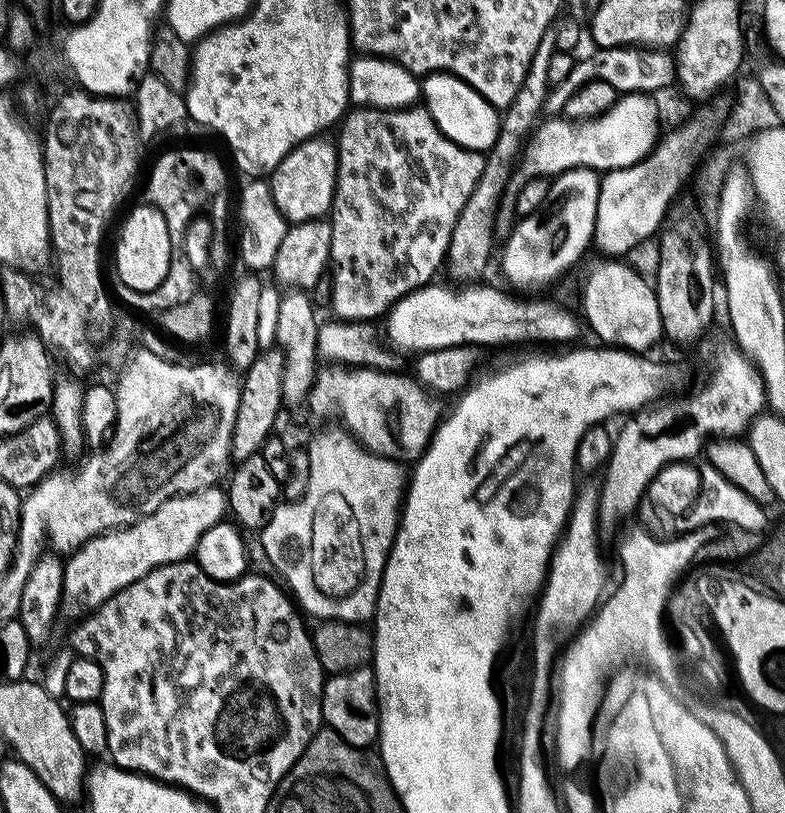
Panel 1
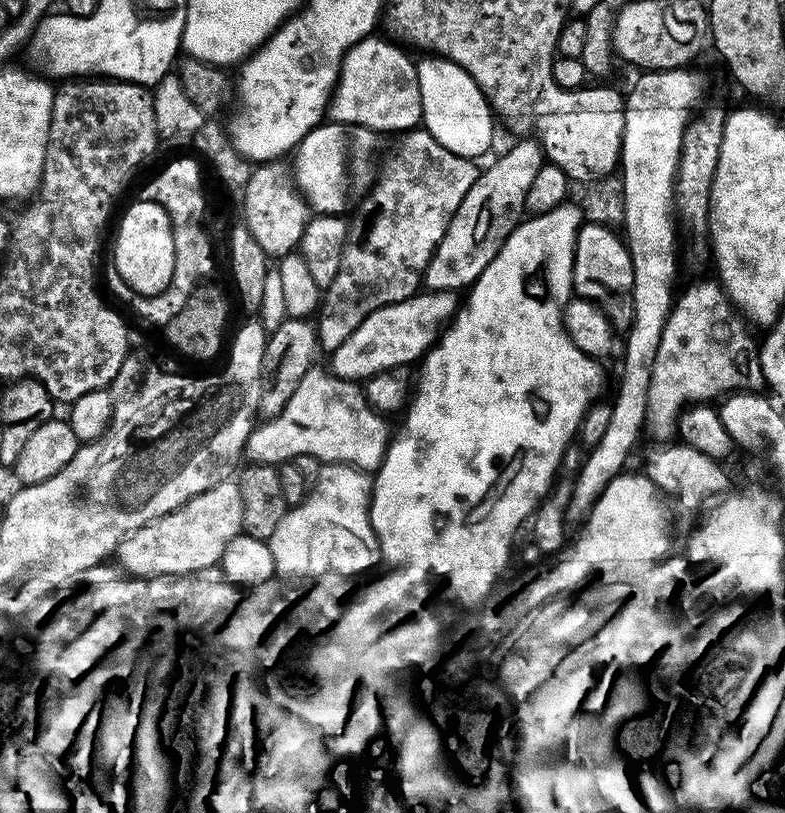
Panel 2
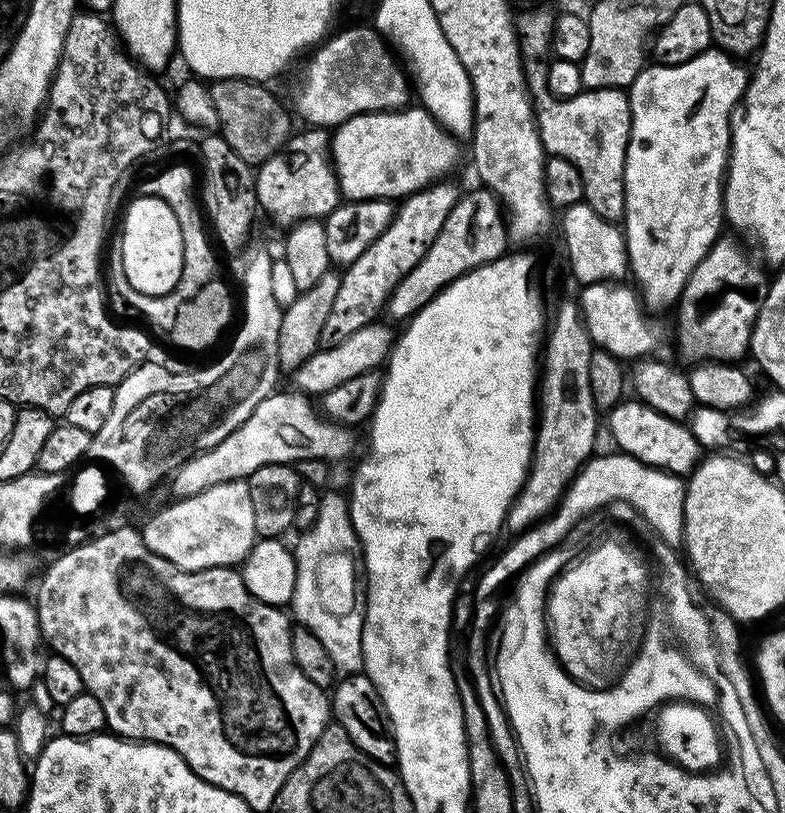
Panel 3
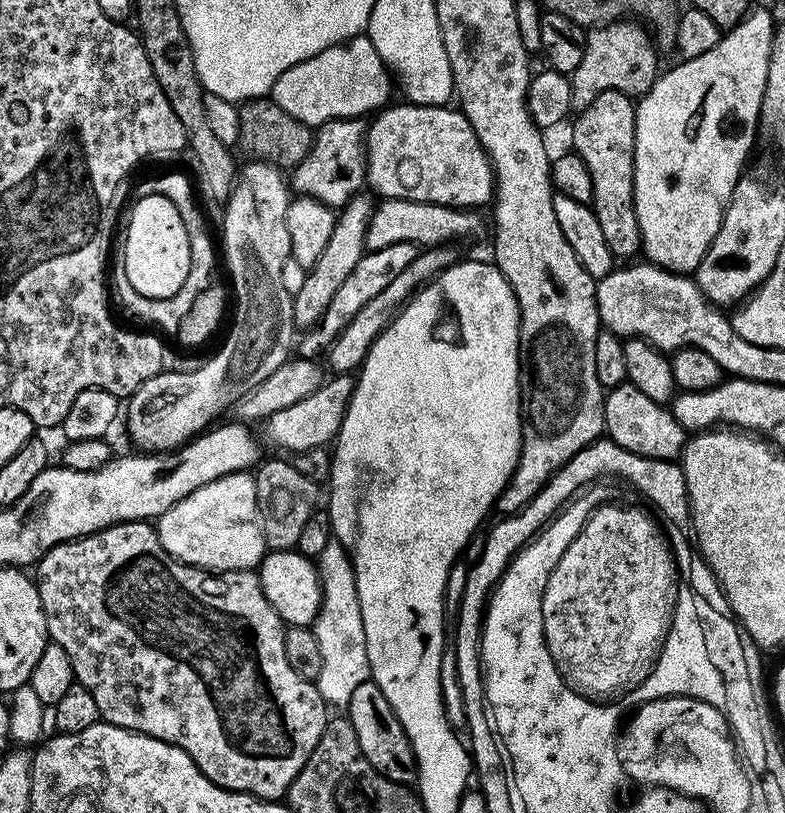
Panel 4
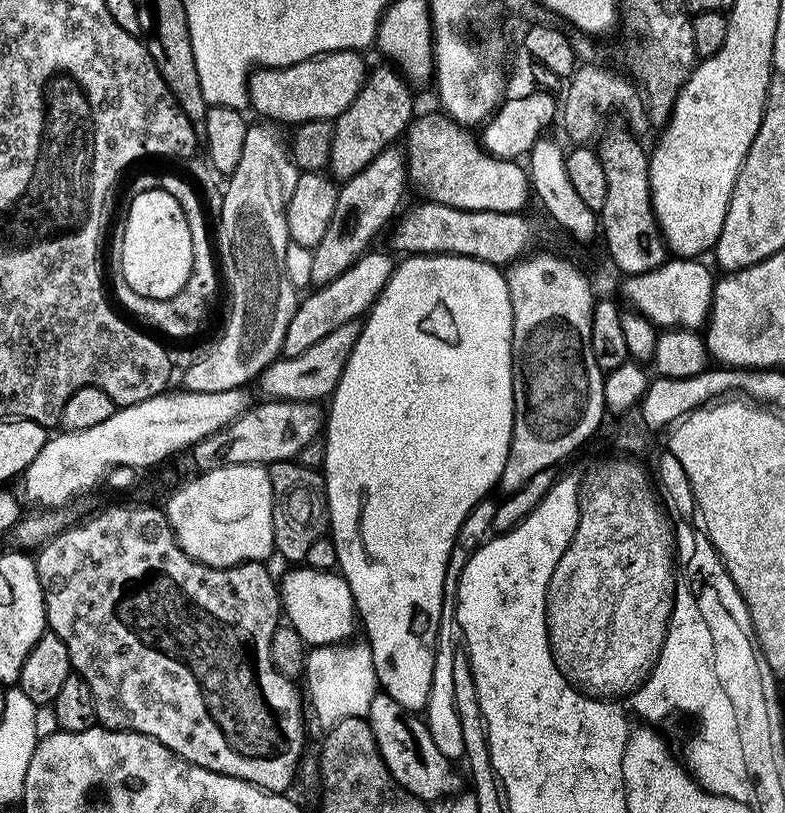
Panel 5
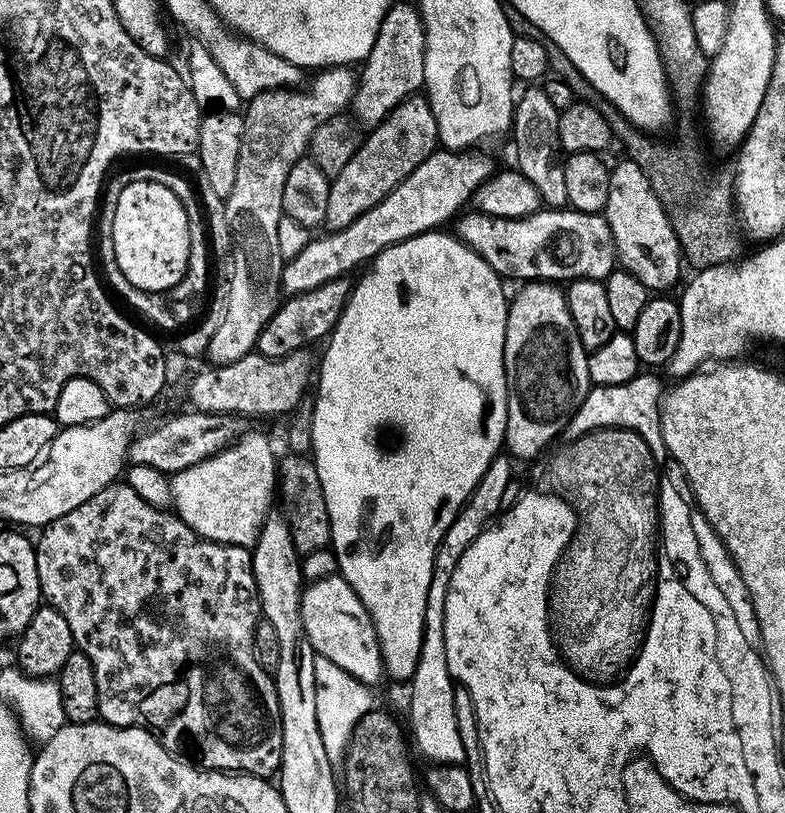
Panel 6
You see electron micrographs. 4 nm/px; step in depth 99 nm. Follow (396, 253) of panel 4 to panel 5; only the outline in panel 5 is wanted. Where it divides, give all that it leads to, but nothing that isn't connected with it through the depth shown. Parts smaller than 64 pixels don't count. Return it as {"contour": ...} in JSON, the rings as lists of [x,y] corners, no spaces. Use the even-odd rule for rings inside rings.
{"contour":[[[369,251],[360,257],[350,270],[346,270],[334,282],[317,287],[308,297],[301,299],[296,306],[294,318],[290,318],[290,326],[286,326],[286,338],[282,338],[280,351],[283,358],[298,358],[310,346],[315,346],[326,338],[326,334],[334,334],[338,326],[346,326],[351,320],[359,321],[380,299],[380,291],[388,285],[392,276],[394,260],[384,252]]]}

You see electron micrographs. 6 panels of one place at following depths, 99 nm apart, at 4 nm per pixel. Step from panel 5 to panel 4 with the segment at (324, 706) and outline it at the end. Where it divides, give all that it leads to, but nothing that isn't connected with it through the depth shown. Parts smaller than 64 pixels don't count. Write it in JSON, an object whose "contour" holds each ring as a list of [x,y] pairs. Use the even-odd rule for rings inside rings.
{"contour":[[[331,542],[320,552],[320,612],[314,631],[318,650],[322,650],[322,670],[314,682],[329,706],[347,706],[350,694],[370,678],[366,654],[366,630],[362,626],[362,606],[358,602],[358,586],[352,569],[352,559],[338,542]]]}

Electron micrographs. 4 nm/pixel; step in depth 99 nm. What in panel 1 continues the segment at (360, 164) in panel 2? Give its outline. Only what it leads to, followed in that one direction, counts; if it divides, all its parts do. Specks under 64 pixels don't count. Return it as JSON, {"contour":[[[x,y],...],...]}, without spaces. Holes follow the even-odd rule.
{"contour":[[[324,138],[304,140],[291,148],[270,173],[274,206],[292,224],[307,220],[318,220],[329,215],[332,201],[336,198],[336,174],[338,171],[338,148],[335,143]]]}

